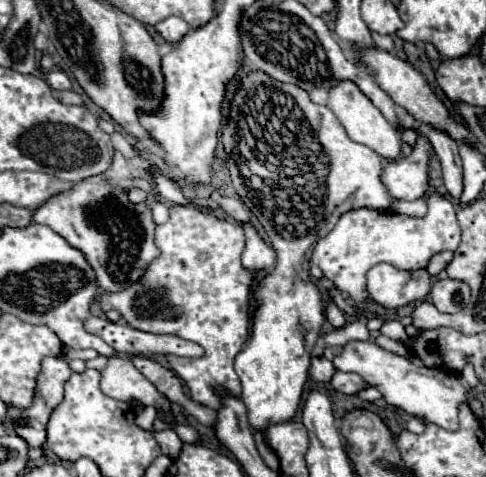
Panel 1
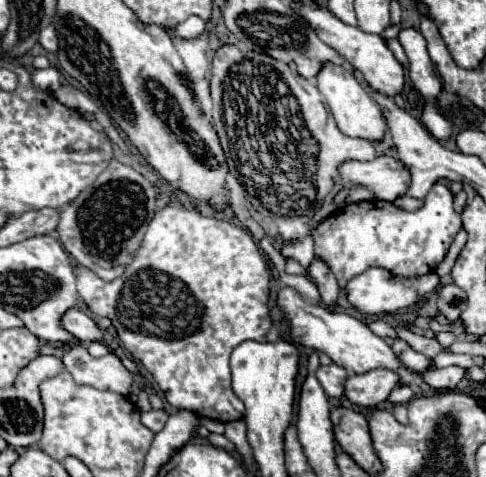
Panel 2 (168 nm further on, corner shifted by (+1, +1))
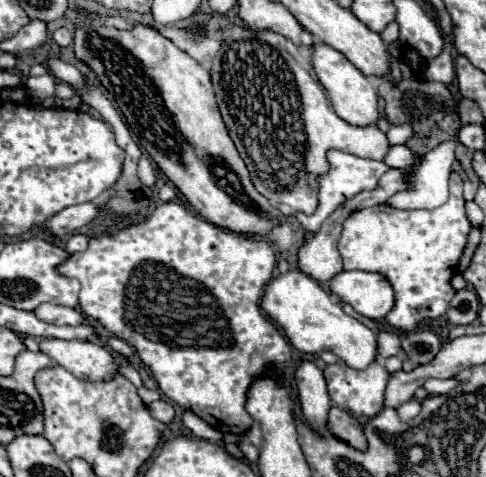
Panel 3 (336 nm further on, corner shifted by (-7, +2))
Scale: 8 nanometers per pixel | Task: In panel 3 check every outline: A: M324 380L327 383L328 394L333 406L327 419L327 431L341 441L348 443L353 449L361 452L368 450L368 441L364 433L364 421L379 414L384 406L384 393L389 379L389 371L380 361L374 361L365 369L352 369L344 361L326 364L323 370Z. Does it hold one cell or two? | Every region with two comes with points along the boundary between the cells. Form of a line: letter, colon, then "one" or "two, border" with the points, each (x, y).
A: two, border (334, 405), (346, 409), (355, 417), (362, 419)

